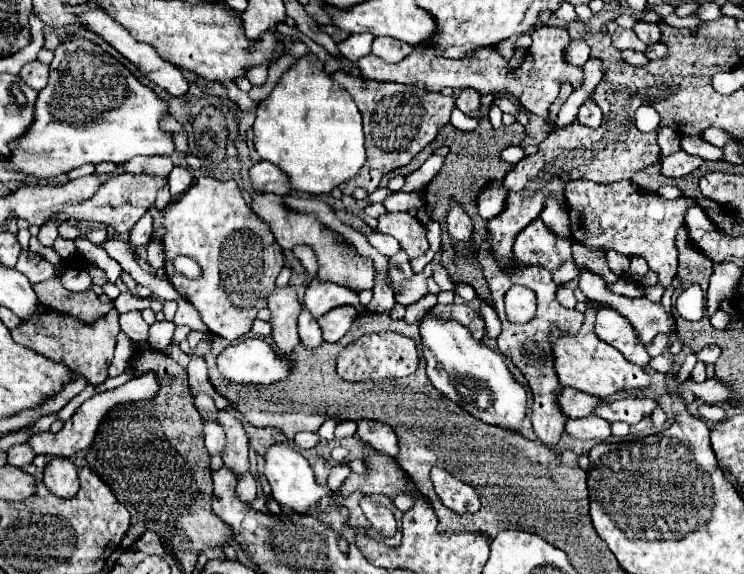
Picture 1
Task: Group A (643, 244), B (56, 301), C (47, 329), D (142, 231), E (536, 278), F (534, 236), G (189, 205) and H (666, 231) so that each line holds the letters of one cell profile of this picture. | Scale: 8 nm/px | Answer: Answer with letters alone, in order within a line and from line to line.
A H
B
C
D
E
F
G

